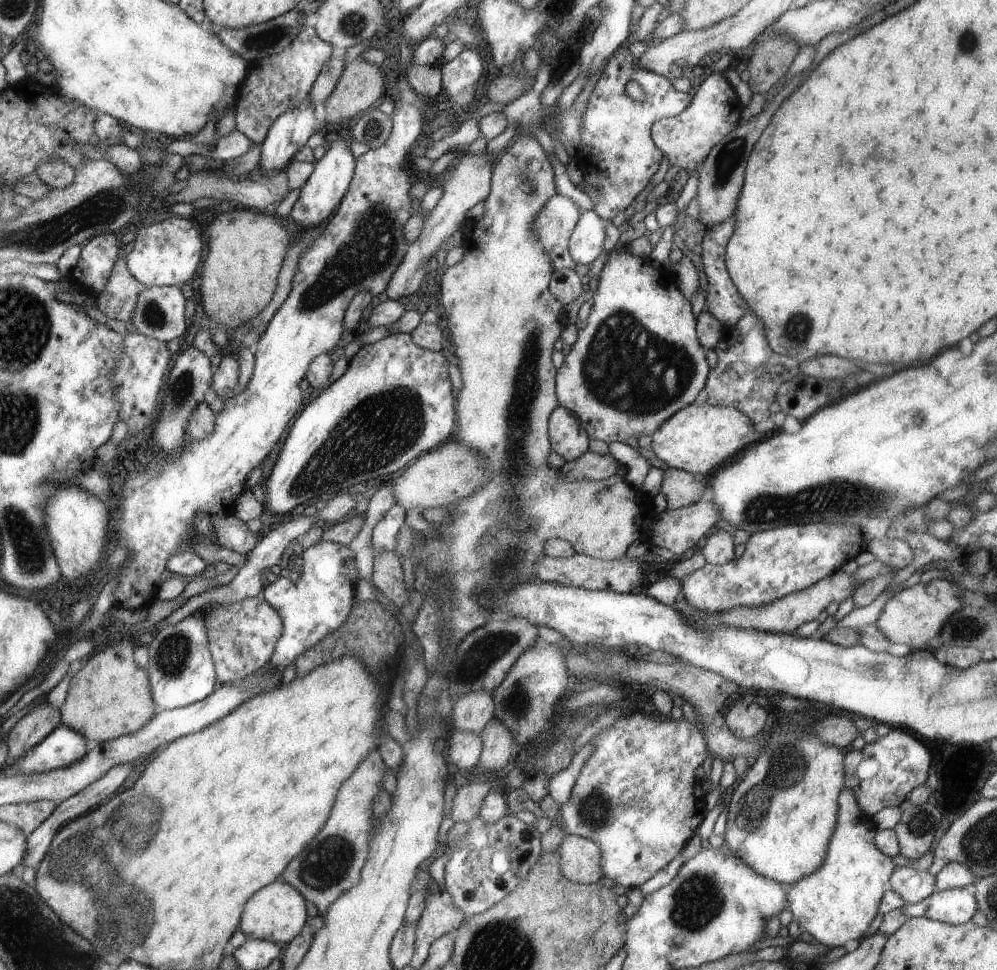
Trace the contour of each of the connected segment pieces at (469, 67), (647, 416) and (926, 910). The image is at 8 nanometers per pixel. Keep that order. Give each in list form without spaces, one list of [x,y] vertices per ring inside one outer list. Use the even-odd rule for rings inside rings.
[[[472,50],[463,51],[447,64],[441,64],[441,87],[443,94],[449,95],[452,105],[468,107],[476,96],[474,88],[482,70],[484,70],[482,57]]]
[[[608,250],[607,259],[603,269],[599,272],[599,281],[595,290],[594,303],[592,304],[591,313],[588,316],[586,328],[579,330],[578,339],[571,346],[570,353],[565,356],[562,366],[558,368],[557,374],[557,391],[560,406],[569,409],[571,413],[580,421],[580,424],[589,433],[590,438],[594,440],[602,440],[606,444],[620,441],[624,443],[628,438],[640,438],[640,436],[653,435],[658,431],[672,416],[676,415],[681,408],[688,407],[691,404],[698,404],[698,396],[702,396],[702,392],[706,392],[706,383],[709,380],[710,372],[710,352],[708,352],[696,338],[696,318],[692,314],[691,302],[686,302],[685,296],[681,293],[676,285],[676,279],[671,273],[667,279],[673,279],[672,282],[666,280],[652,280],[652,266],[648,264],[648,258],[642,260],[628,250],[615,251]],[[656,364],[660,366],[660,370],[664,368],[664,364],[668,364],[662,372],[662,376],[656,380]]]
[[[974,884],[966,888],[951,888],[932,893],[917,903],[906,903],[902,908],[910,917],[926,917],[933,921],[961,925],[972,920],[979,910]]]

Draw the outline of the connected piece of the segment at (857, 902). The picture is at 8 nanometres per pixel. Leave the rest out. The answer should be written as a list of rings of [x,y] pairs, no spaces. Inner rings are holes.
[[[844,787],[841,790],[837,828],[829,844],[825,863],[813,875],[805,876],[794,883],[787,892],[788,910],[792,912],[793,920],[798,922],[801,931],[808,939],[814,939],[824,946],[842,948],[850,940],[860,940],[868,932],[872,920],[879,913],[882,896],[888,890],[889,878],[896,866],[891,856],[886,856],[873,843],[876,836],[876,823],[873,817],[860,810],[854,792]]]

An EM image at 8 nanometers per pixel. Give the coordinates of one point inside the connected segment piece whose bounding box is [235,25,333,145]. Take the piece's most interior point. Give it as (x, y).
(279, 83)

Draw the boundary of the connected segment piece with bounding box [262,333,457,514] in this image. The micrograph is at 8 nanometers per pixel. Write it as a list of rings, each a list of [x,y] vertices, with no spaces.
[[[391,334],[375,344],[362,345],[358,352],[348,360],[345,373],[326,390],[322,391],[311,404],[303,408],[301,414],[294,420],[294,426],[290,428],[289,435],[277,450],[268,468],[266,468],[265,479],[262,483],[266,492],[263,508],[265,507],[272,514],[286,514],[286,512],[294,510],[298,504],[304,504],[304,502],[308,502],[316,496],[333,497],[340,492],[340,488],[342,490],[352,488],[360,482],[368,482],[368,480],[374,480],[378,476],[389,479],[391,476],[402,472],[420,455],[430,452],[448,441],[448,438],[454,432],[454,420],[457,420],[457,416],[454,416],[454,392],[452,392],[454,388],[448,380],[448,366],[450,366],[450,363],[444,357],[442,351],[422,350],[422,347],[416,344],[410,334]]]

